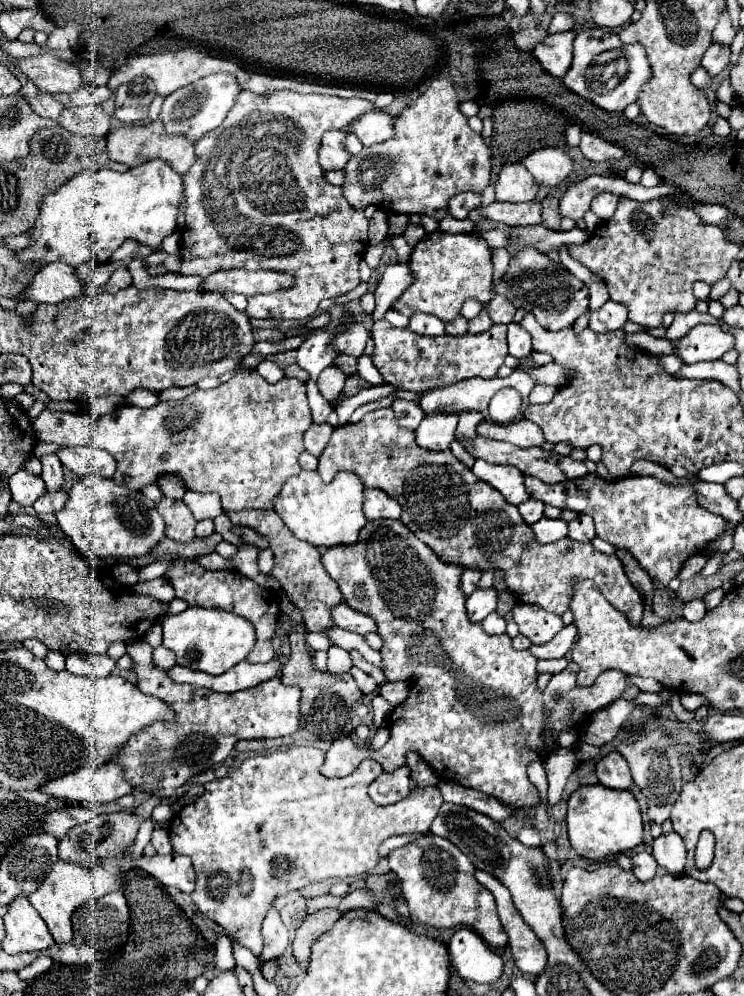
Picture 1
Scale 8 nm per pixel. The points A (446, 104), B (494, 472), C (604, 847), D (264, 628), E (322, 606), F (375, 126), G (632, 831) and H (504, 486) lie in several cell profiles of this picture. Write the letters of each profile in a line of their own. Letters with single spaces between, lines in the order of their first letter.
A
B H
C G
D
E
F

